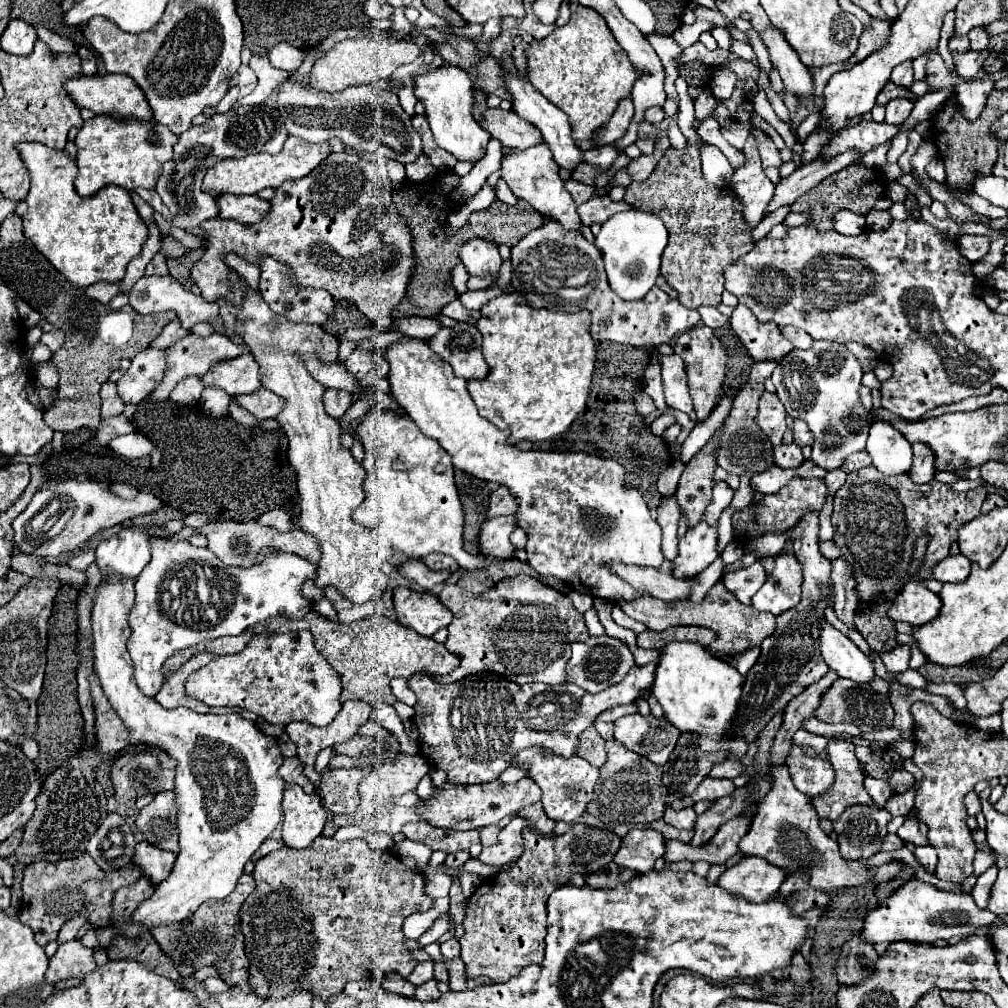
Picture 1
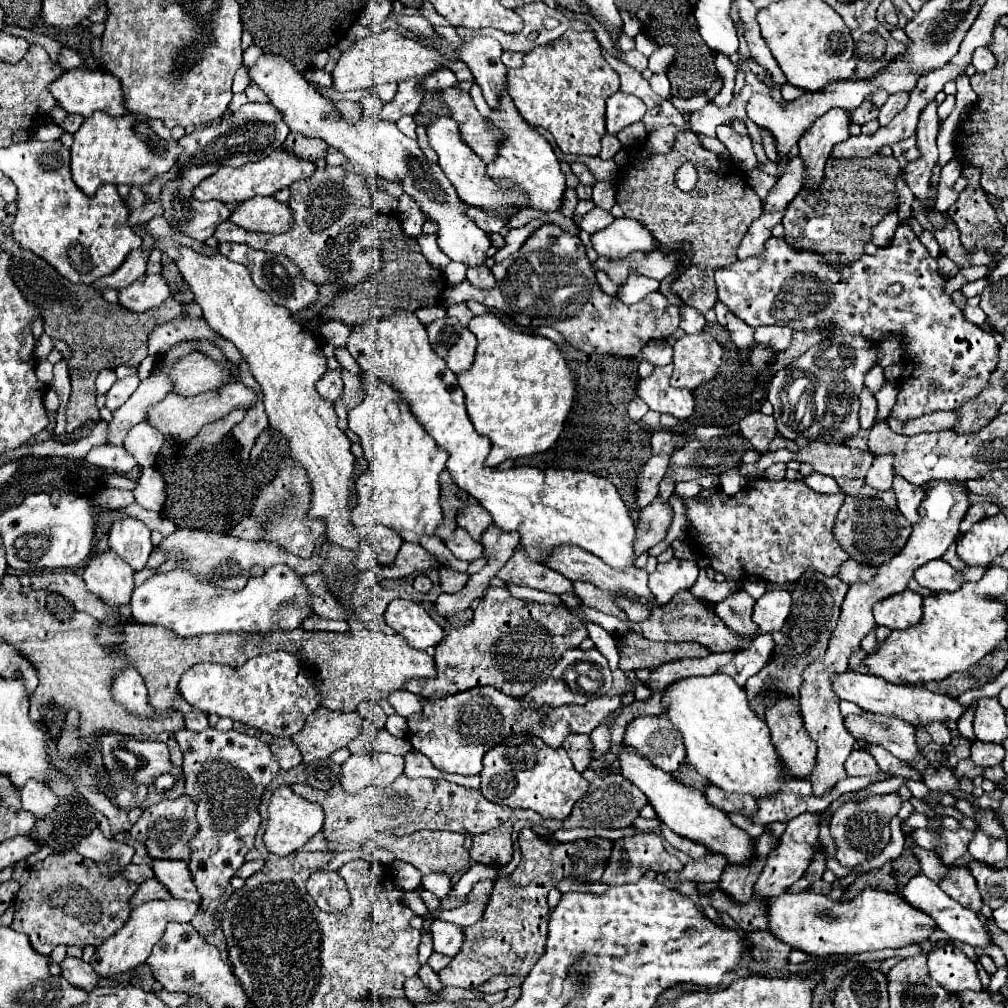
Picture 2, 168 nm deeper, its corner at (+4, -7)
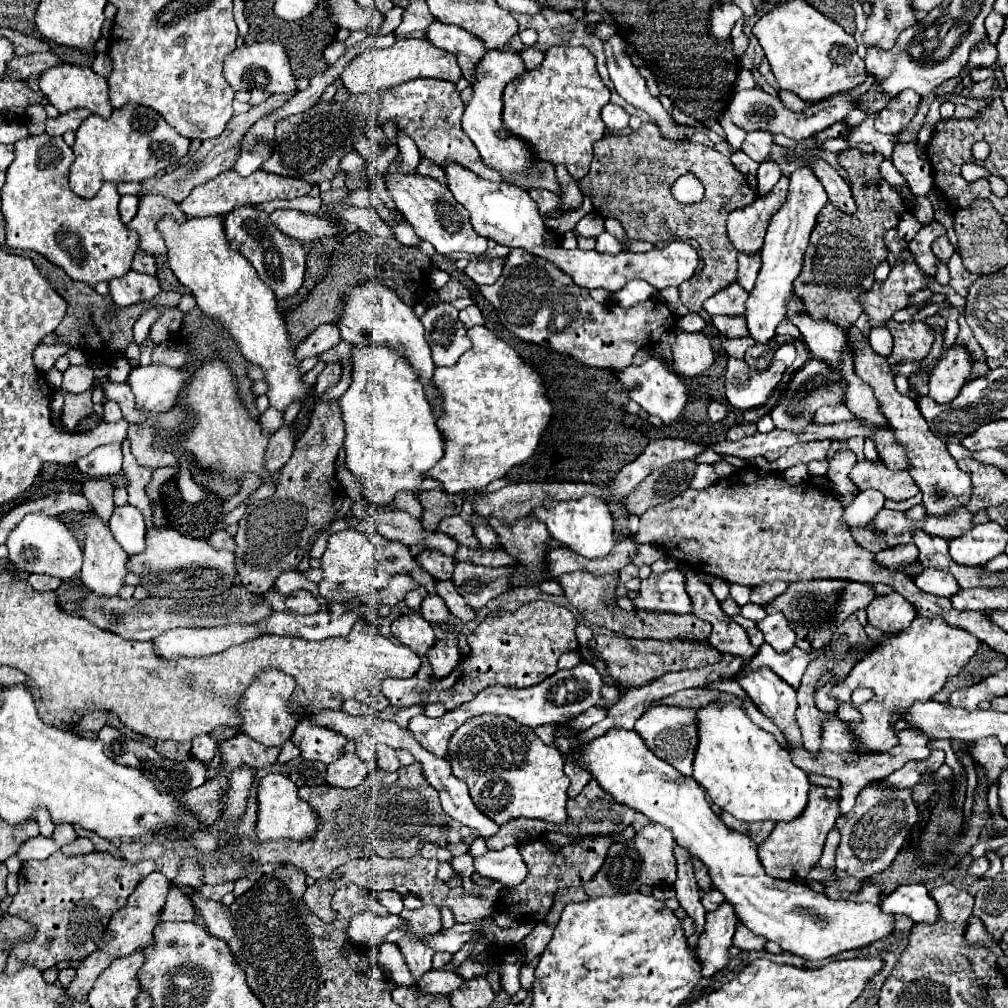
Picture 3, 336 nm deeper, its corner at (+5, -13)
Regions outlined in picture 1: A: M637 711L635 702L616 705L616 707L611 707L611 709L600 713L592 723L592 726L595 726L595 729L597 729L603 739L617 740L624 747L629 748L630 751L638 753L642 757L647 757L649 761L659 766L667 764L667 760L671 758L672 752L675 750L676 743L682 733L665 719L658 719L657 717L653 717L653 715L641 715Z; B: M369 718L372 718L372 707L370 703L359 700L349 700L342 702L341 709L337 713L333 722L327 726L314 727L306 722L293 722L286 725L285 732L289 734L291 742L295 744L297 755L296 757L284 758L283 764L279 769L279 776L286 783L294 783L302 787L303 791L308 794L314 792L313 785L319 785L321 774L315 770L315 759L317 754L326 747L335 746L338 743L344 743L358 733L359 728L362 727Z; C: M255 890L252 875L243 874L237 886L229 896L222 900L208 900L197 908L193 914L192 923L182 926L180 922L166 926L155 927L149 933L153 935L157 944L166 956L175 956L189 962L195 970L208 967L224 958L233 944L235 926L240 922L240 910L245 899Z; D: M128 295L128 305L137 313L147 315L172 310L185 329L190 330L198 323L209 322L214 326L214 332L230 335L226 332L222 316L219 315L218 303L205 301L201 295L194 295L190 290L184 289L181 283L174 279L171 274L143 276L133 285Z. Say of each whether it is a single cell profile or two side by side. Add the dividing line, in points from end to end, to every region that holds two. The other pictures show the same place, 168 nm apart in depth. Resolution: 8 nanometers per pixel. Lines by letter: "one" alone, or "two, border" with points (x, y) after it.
A: two, border (637, 713), (625, 714), (613, 724), (614, 739)
B: two, border (296, 756), (302, 763), (304, 774), (313, 784)
C: one
D: one

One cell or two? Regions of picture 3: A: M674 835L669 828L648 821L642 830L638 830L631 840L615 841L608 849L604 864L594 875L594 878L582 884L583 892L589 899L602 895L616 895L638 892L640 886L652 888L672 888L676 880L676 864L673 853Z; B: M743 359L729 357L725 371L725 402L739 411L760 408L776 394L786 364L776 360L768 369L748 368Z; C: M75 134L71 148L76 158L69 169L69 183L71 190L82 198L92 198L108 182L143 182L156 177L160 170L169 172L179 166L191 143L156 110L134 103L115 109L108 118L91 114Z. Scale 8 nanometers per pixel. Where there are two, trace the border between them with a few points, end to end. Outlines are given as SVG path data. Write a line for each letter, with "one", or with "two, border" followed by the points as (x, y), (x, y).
A: one
B: one
C: one

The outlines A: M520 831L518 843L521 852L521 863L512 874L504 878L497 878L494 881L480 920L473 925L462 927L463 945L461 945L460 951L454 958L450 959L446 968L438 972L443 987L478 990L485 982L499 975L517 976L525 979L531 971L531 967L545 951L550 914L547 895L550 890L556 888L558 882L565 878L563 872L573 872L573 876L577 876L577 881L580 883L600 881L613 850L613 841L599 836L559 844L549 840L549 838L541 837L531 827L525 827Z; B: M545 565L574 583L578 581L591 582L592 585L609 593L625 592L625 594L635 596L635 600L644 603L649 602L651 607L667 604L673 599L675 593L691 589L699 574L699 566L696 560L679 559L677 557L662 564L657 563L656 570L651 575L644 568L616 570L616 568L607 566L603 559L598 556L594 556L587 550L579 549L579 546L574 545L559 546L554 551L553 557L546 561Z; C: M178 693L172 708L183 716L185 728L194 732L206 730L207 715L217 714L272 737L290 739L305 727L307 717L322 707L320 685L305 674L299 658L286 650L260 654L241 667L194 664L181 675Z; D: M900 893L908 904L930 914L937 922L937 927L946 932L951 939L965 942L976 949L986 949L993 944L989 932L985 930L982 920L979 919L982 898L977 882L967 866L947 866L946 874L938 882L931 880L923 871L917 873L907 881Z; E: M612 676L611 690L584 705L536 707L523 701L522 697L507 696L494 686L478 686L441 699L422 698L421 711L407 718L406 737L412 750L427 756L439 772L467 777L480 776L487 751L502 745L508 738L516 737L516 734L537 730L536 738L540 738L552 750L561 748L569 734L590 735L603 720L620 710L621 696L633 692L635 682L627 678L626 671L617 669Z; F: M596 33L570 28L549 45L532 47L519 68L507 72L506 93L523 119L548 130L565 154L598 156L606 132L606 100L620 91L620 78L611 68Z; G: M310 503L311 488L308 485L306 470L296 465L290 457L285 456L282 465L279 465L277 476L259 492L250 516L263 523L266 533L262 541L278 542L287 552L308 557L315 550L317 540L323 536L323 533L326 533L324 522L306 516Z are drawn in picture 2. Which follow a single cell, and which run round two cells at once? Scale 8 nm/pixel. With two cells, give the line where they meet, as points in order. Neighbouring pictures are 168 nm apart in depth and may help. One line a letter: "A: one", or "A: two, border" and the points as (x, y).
A: one
B: two, border (650, 575), (647, 579), (647, 584), (654, 595), (656, 604)
C: two, border (179, 693), (193, 707), (207, 714)
D: two, border (938, 882), (938, 885), (946, 893), (978, 914)
E: one
F: one
G: one

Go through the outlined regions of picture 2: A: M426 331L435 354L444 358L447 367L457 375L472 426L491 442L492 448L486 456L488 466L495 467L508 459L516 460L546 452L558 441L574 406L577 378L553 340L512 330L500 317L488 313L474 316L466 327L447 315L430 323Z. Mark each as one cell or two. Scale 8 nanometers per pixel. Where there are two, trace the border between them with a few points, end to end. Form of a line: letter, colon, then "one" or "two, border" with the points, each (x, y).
A: two, border (466, 326), (476, 338), (476, 348), (470, 369), (457, 375)

